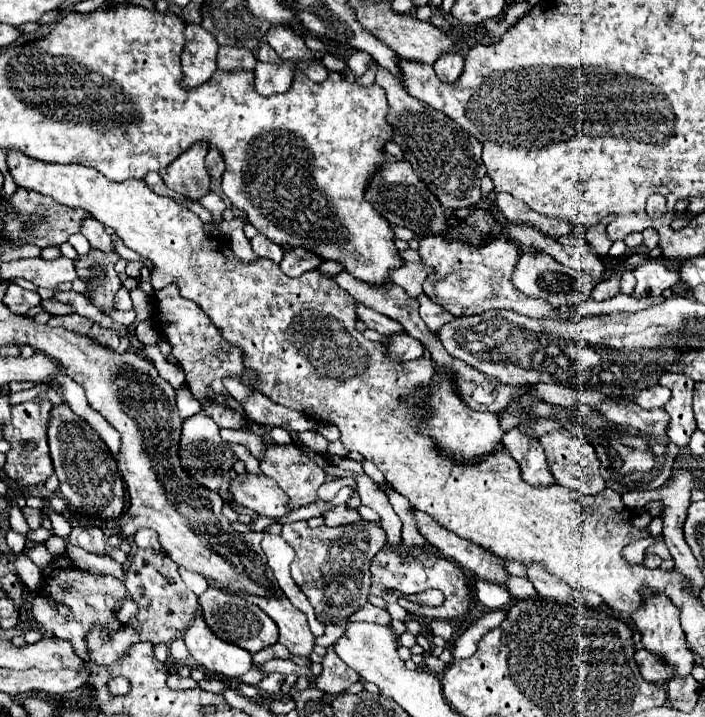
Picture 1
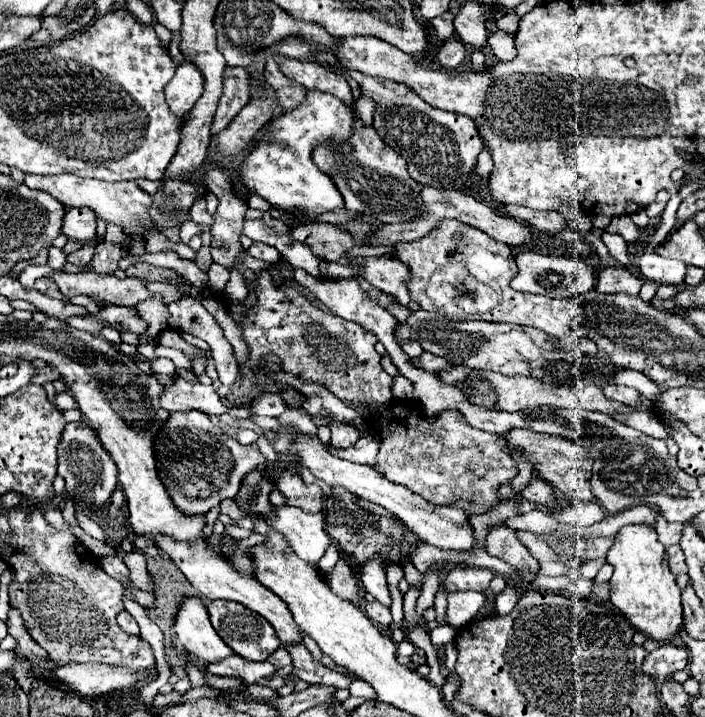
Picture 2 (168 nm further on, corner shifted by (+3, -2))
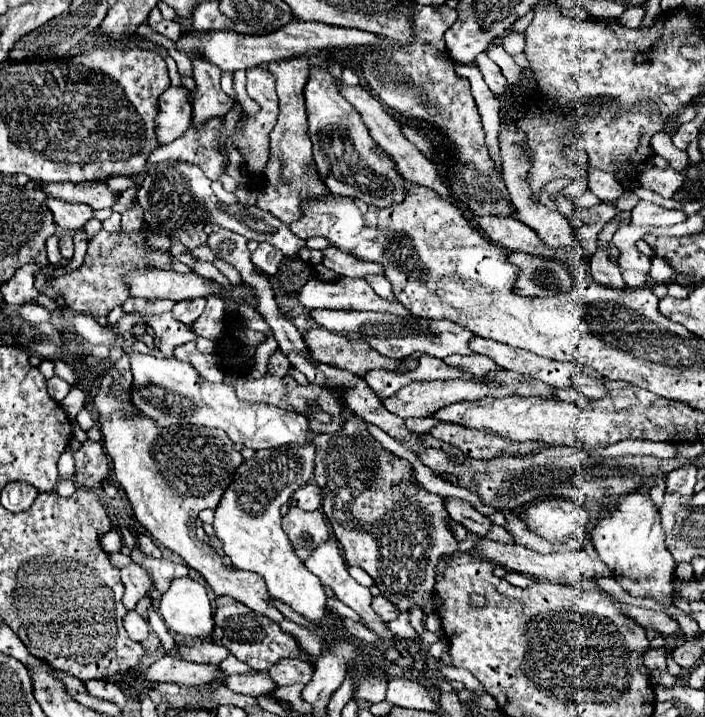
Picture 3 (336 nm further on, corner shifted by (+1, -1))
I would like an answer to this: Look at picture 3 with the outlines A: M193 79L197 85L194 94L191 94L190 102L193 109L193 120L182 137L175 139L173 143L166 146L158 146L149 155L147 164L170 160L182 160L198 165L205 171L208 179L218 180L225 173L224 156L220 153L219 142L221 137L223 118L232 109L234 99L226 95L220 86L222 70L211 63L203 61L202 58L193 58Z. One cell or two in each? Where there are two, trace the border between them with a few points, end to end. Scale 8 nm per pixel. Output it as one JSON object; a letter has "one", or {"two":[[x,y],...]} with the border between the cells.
{"A":{"two":[[220,118],[213,117],[202,128],[198,129],[192,122]]}}

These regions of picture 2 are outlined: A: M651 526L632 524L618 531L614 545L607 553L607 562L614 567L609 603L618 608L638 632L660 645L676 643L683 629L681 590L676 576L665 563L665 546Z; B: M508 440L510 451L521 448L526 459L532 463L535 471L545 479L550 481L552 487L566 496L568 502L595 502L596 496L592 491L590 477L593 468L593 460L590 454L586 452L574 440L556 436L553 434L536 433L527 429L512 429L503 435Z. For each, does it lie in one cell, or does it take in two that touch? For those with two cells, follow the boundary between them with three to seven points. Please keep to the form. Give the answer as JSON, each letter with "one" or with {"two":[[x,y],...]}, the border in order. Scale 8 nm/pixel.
{"A":"one","B":"one"}

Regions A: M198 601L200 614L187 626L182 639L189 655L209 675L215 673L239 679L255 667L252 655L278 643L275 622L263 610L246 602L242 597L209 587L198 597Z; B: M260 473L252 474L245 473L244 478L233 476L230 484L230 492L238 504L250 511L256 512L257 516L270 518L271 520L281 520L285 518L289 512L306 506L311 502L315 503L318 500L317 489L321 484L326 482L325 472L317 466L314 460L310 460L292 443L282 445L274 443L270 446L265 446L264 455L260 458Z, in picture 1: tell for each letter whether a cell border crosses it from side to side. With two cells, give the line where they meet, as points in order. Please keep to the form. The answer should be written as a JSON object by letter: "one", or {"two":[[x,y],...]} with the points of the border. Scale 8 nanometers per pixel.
{"A":{"two":[[200,612],[208,627],[216,635],[225,641],[246,649],[252,654]]},"B":{"two":[[260,473],[262,472],[270,477],[286,495],[287,504],[291,510]]}}

